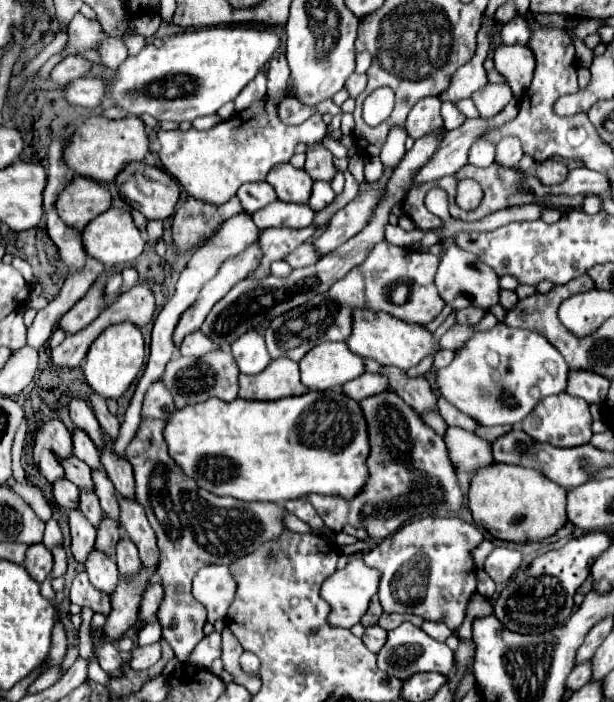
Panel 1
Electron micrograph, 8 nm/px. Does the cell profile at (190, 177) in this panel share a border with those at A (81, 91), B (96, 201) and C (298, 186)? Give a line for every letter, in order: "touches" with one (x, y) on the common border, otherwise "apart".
A: apart
B: apart
C: touches (275, 166)

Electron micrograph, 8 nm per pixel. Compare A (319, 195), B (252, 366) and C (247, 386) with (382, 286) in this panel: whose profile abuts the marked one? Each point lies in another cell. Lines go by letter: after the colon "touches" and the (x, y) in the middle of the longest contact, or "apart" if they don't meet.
A: apart
B: touches (266, 346)
C: touches (286, 358)

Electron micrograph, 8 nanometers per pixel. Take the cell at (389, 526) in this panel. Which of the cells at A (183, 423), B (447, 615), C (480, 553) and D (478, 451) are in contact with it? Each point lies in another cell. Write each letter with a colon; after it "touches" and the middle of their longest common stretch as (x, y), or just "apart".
A: touches (366, 464)
B: touches (412, 519)
C: apart
D: touches (448, 455)

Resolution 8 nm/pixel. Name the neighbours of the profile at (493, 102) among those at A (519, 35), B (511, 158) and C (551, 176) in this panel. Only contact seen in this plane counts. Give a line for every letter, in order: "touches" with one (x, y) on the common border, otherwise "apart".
A: apart
B: apart
C: apart

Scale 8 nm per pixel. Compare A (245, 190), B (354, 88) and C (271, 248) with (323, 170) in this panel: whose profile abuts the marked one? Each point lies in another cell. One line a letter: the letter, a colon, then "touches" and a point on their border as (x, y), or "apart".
A: apart
B: apart
C: apart

